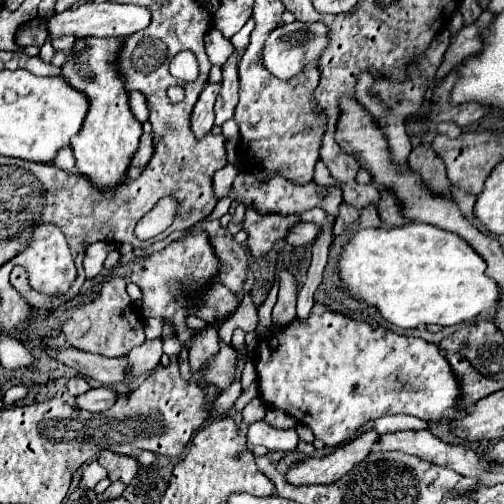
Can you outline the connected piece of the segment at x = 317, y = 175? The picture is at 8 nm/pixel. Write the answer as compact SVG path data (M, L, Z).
M318 161L314 168L314 175L313 180L322 186L337 186L340 188L340 184L338 182L334 181L332 176L330 176L330 172L328 168L326 168L326 165L322 161Z

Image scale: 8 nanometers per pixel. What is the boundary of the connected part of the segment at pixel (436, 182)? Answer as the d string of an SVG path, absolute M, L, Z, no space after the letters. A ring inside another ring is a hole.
M418 144L410 152L408 166L414 168L414 172L434 190L434 194L450 194L452 196L452 184L446 176L446 168L442 158L432 150L430 144Z

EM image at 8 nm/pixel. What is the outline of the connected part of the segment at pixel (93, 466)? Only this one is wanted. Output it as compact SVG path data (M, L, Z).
M92 460L84 466L82 472L82 484L88 488L94 488L102 478L106 478L106 470L102 470L102 466L98 464L98 460Z

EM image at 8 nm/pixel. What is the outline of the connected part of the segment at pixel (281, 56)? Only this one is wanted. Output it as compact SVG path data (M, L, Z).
M322 22L282 24L268 36L268 40L264 44L264 52L262 52L262 62L264 62L266 70L270 70L280 80L290 80L290 78L298 76L298 72L302 72L308 64L318 62L320 54L326 50L326 46L328 46L328 28Z

